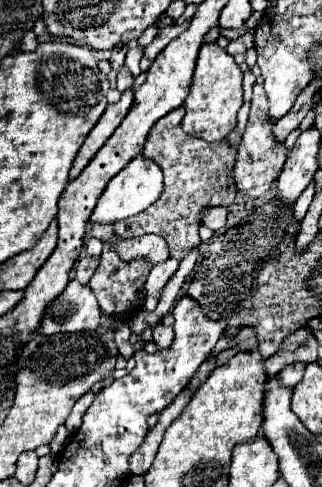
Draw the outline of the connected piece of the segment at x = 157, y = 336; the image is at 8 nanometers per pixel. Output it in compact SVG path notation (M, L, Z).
M155 323L153 327L153 341L157 343L159 349L165 349L173 341L173 327L163 327L163 323Z

